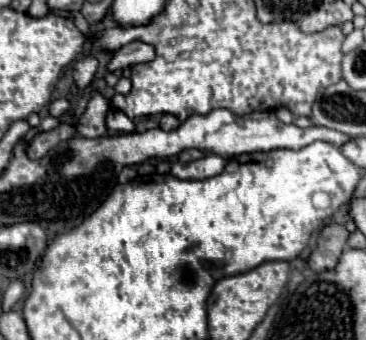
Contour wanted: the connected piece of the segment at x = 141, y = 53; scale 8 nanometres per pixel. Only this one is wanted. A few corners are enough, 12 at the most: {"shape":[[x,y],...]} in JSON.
{"shape":[[141,41],[125,45],[109,61],[109,71],[151,61],[153,47]]}

